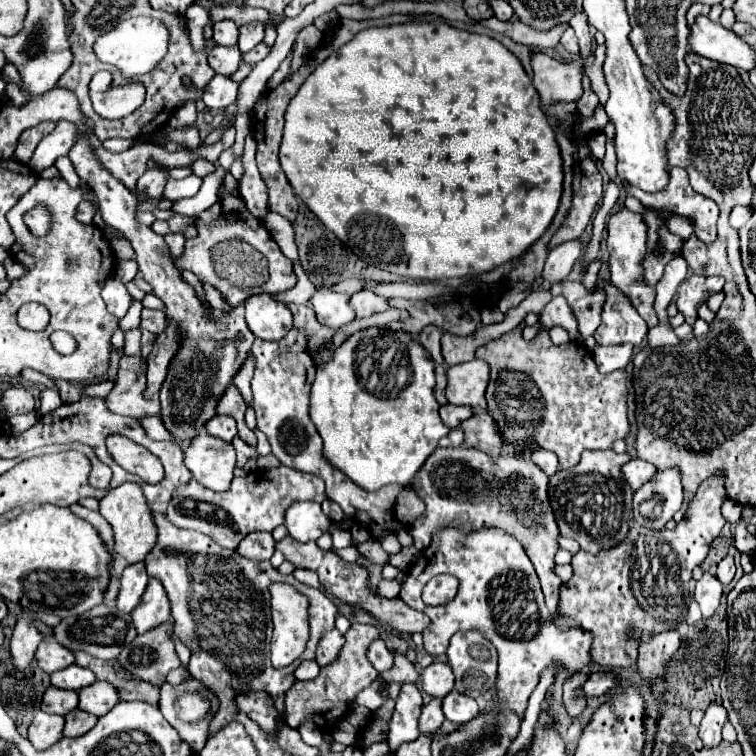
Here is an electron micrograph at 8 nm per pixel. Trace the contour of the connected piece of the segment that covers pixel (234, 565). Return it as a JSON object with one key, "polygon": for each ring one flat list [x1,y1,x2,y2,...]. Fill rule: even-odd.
{"polygon":[[152,513,152,517,158,529,158,541,144,559,146,571,150,577,156,577,168,593,174,617,174,635,192,651,188,667,190,675,196,681,202,681,204,687,220,701,220,707,210,721,208,737,238,719,234,691,266,689,278,711,284,713,284,693,296,681,294,669,302,661,314,659,322,635,334,629,338,617,334,601,320,589,304,585,292,575,278,573,270,561,246,559,234,549,216,545,208,535,178,529,166,519,164,513],[272,581,288,581,310,599,310,643,298,663,282,669,276,669,270,663,272,623,268,615,268,585]]}

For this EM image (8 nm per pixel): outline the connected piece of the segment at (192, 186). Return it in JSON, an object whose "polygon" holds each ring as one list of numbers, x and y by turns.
{"polygon":[[160,165,160,167,162,167,162,170,168,177,168,181,163,192,163,197,174,201,180,198,192,197,198,192,202,184,201,178,192,174,184,179,175,180,167,173,169,171,168,167,165,165]]}

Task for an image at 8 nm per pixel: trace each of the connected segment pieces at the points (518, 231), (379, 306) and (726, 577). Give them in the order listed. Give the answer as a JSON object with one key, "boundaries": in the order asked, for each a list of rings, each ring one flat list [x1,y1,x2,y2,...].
{"boundaries":[[[442,21,406,23,400,27,370,27,342,45,338,55,322,61,302,83,286,109,280,165,294,187,294,193,324,223,324,227,346,243,360,259,402,277,428,281,490,271,496,265,520,257,534,241,542,237,556,215,562,195,560,147,556,145,554,131,540,109,538,93,534,91,522,63,500,41,464,29,454,29]],[[362,289,350,297,350,305,356,311,356,317,368,317,372,313,380,313,390,309,390,303,386,297,376,295,370,289]],[[728,553,720,563,718,563,718,571,716,571,716,577,724,583,724,585,728,585,730,581,732,581,732,577,734,577,734,573,736,573,736,565,734,565,734,555,732,553]]]}

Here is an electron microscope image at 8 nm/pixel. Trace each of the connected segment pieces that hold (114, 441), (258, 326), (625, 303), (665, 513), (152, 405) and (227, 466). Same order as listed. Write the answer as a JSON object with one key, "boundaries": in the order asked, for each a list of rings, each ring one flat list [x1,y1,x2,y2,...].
{"boundaries":[[[110,435,110,439,106,439,106,447,112,459,122,469,142,477,144,483,154,485,164,477,160,459,154,457,150,451,146,451,142,445,136,445,130,439,120,437,120,435]],[[258,293,246,299,246,323,250,331,264,341,282,339,292,327,292,313,286,303,276,301,270,293]],[[598,279,594,291,606,293,606,303,602,307,602,323,592,335,598,345,616,345,616,343,632,343,640,345,646,337,648,325,632,307,630,299,618,291,610,281]],[[658,469,656,475,634,493,634,521,642,527,662,529,682,507,682,499,680,469]],[[144,331,142,341,140,341,140,353,124,355,120,359,114,389,104,399,106,407,112,413,130,415,130,417,140,419,140,417,156,415,160,411,160,403,156,399,146,401,142,397,142,391,146,387,146,357,154,345,154,339,156,335]],[[202,431,184,451,184,463,198,483,212,491,226,491,234,477,236,453,230,443]]]}

